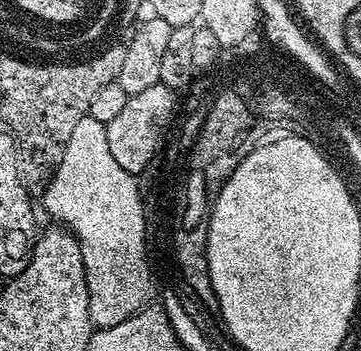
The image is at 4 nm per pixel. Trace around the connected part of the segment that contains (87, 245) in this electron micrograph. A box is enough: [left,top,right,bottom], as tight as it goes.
[42,114,153,329]

